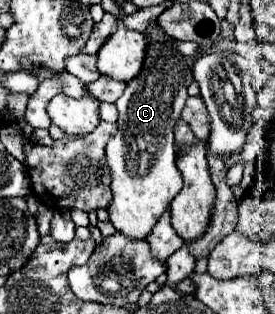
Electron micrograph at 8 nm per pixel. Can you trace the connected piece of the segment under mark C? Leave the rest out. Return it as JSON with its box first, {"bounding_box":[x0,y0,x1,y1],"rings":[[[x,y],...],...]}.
{"bounding_box":[106,23,194,239],"rings":[[[152,23],[148,31],[150,31],[150,35],[148,35],[150,45],[148,45],[148,53],[144,59],[144,67],[142,67],[140,75],[126,85],[124,95],[116,101],[116,107],[120,113],[118,133],[106,145],[106,159],[108,159],[108,167],[112,171],[112,195],[114,195],[114,201],[108,207],[110,223],[116,227],[116,231],[126,235],[128,239],[146,239],[148,231],[152,231],[152,227],[156,225],[156,219],[160,219],[160,215],[164,215],[164,211],[168,211],[168,203],[172,203],[172,199],[176,197],[176,193],[182,187],[182,175],[176,167],[176,157],[174,157],[172,127],[180,117],[180,111],[188,99],[186,89],[194,79],[186,57],[180,55],[174,47],[160,43],[168,35],[158,27],[158,23]]]}

